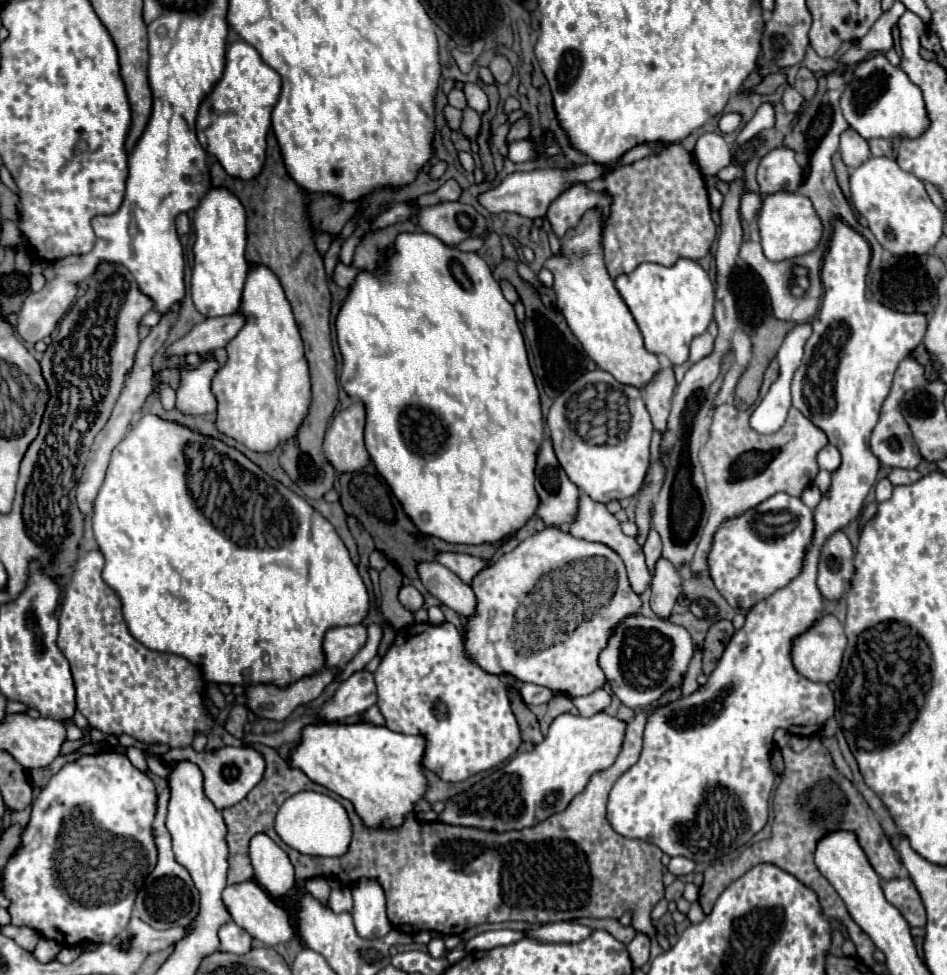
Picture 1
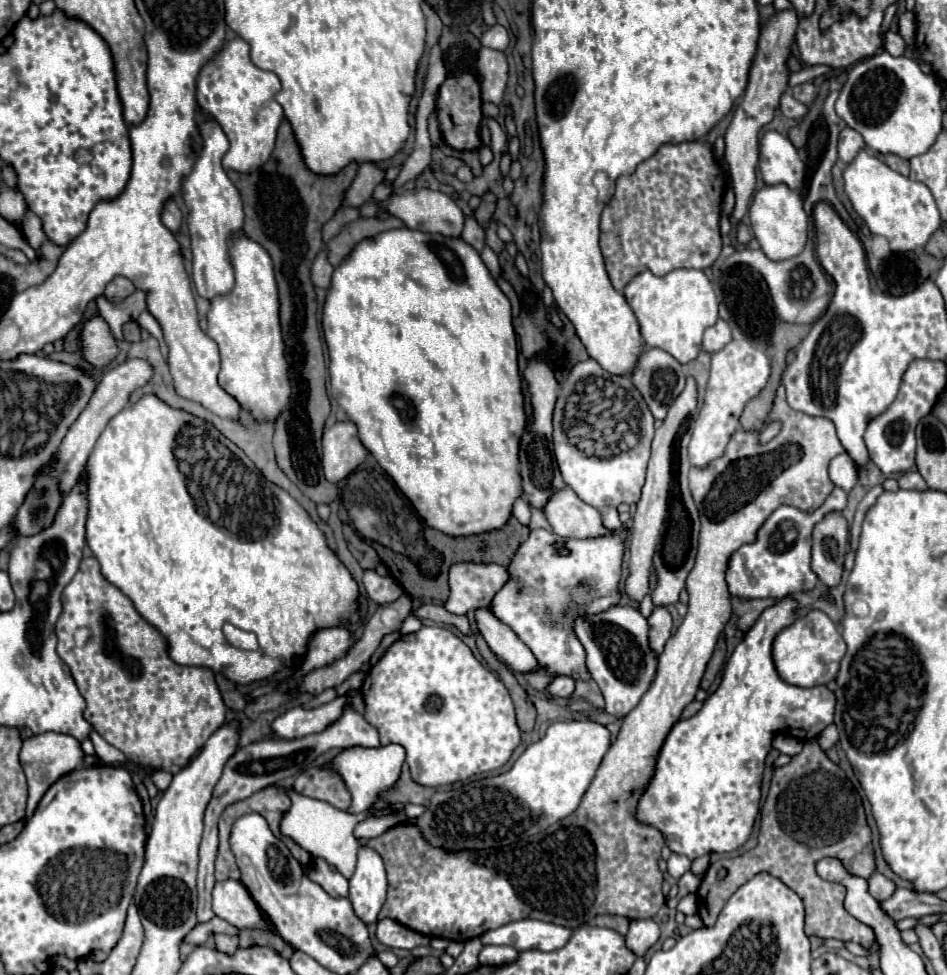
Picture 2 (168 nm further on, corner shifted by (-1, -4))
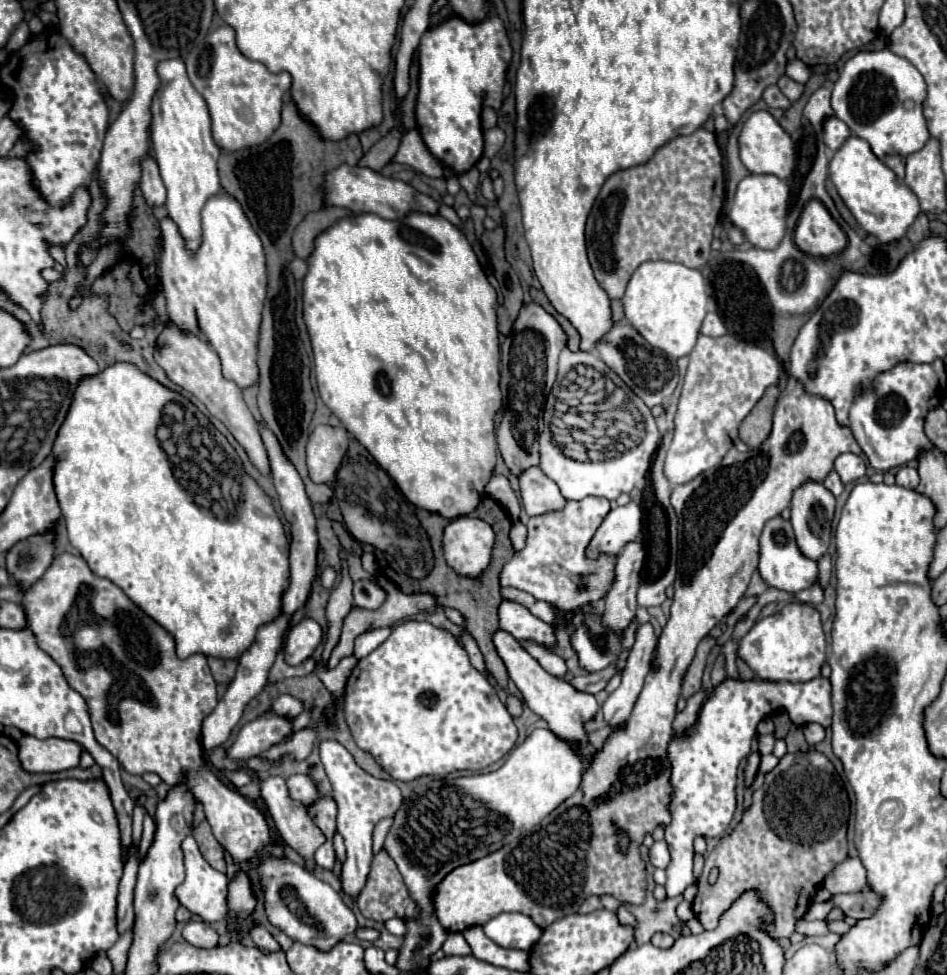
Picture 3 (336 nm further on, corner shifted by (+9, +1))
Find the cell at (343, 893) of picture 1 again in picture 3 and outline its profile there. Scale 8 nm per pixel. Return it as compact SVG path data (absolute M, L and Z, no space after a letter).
M270 776L270 778L262 778L262 780L256 780L258 788L260 788L260 796L264 798L272 818L274 818L274 824L276 824L276 830L280 832L280 836L286 840L286 844L290 848L294 848L300 856L304 856L310 864L314 862L314 852L318 846L322 846L326 842L326 834L314 826L314 822L310 820L308 816L308 808L304 808L300 802L294 802L290 796L288 796L288 788L286 788L286 782L282 776Z

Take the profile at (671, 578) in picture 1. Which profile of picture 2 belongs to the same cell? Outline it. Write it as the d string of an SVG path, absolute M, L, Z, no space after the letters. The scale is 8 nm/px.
M664 605L654 607L652 615L648 617L648 625L650 625L650 647L656 653L662 653L664 643L670 639L670 631L672 631L672 615L668 607Z

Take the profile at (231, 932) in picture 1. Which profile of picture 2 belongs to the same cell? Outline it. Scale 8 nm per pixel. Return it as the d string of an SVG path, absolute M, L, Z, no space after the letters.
M214 935L216 949L224 951L226 955L232 955L232 951L238 951L238 935Z

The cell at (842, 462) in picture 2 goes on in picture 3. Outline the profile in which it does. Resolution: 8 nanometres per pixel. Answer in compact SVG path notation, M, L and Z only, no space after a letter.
M840 454L834 462L834 470L840 474L842 482L844 484L850 484L850 482L856 482L860 478L864 478L866 474L866 464L860 456L856 454Z

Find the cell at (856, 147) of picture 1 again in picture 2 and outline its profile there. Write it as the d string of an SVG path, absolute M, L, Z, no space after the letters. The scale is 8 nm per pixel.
M846 127L838 139L838 157L842 163L850 163L864 147L866 147L866 143L864 143L864 139L860 139L860 133Z

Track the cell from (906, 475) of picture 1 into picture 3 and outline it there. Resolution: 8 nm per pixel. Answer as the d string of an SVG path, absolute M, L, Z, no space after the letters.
M906 464L896 472L896 484L902 488L910 488L914 490L918 486L920 478L918 478L918 470L914 464Z

